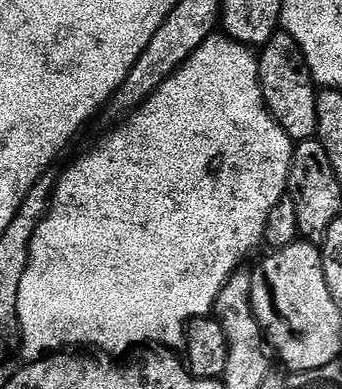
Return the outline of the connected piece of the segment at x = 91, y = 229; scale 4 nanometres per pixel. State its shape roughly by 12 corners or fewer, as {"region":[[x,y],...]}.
{"region":[[214,32],[60,171],[26,363],[182,345],[295,143]]}

